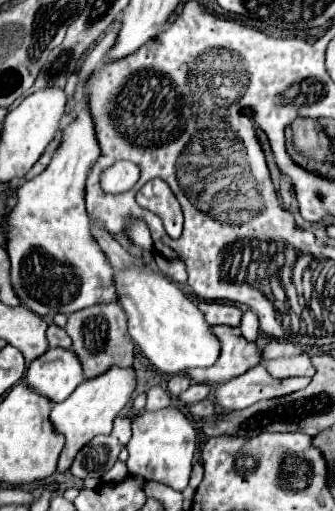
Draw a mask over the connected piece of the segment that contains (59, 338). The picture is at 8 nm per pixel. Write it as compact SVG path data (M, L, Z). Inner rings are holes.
M49 325L47 341L49 341L49 347L65 347L65 349L71 347L71 339L67 337L65 329L61 329L57 325Z

